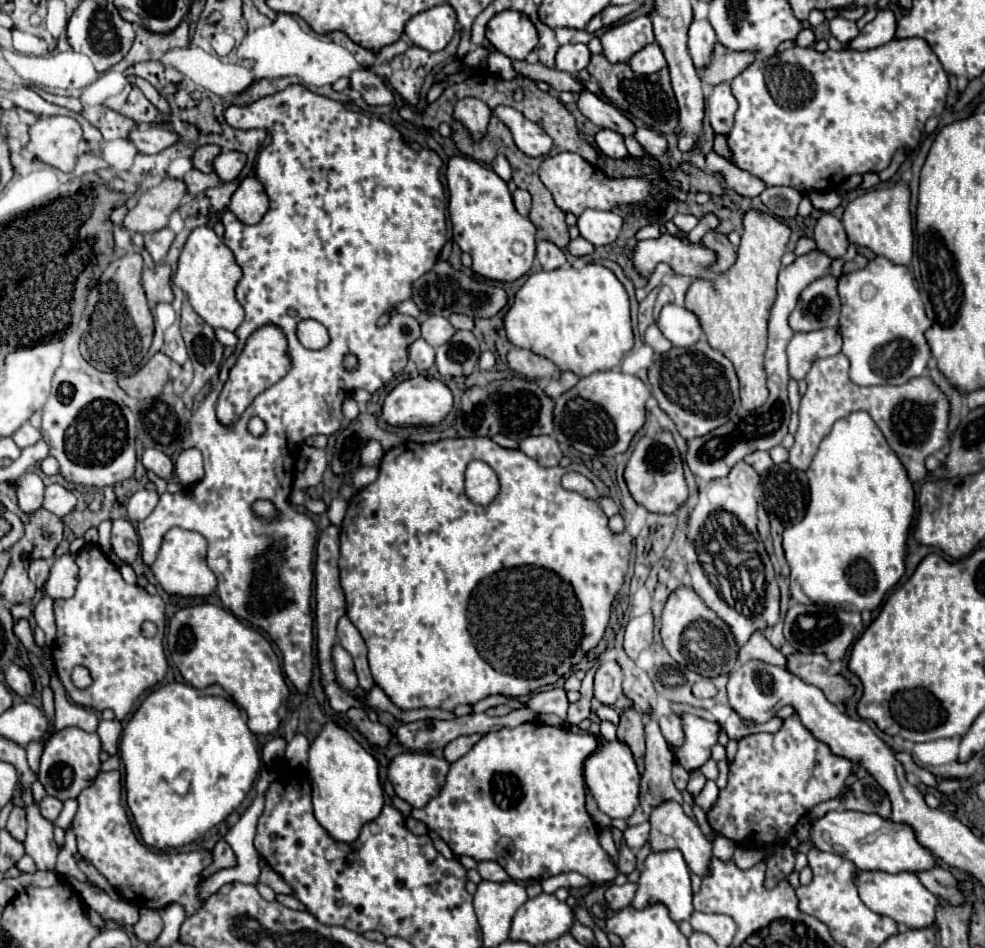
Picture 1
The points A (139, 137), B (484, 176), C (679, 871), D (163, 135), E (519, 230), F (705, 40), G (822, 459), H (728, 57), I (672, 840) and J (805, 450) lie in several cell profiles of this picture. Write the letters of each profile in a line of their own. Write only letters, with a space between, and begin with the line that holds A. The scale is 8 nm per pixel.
A D
B E
C
F
G
H
I
J

